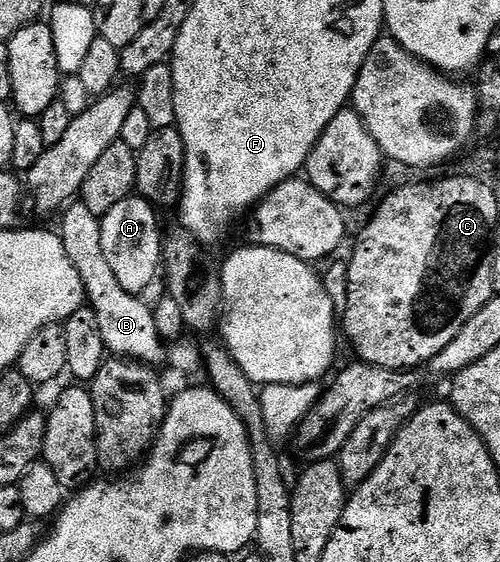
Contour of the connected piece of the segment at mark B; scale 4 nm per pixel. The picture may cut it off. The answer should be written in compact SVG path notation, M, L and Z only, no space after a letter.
M81 202L71 203L64 213L60 228L63 247L75 270L79 272L89 307L98 316L105 349L115 357L158 366L163 358L165 361L166 344L156 328L154 311L140 300L141 297L122 288L116 280L116 275L103 254L101 221Z

